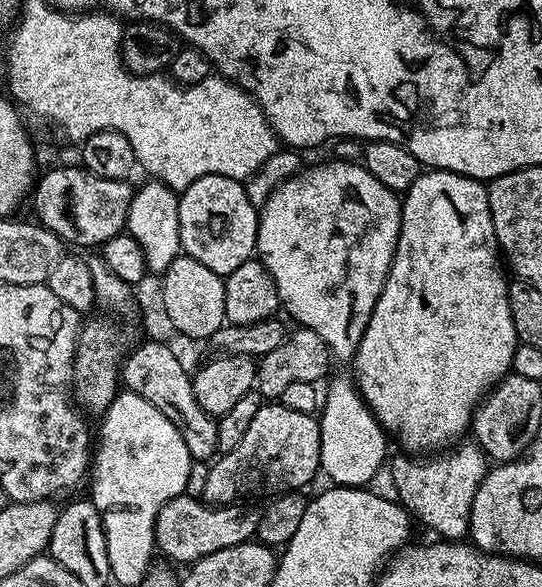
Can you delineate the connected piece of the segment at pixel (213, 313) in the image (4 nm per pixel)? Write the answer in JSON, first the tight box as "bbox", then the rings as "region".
{"bbox":[161,254,225,340],"region":[[[178,254],[166,272],[161,275],[163,292],[161,298],[165,313],[169,313],[169,321],[173,321],[176,332],[191,339],[210,340],[211,335],[225,326],[225,279],[213,273],[206,265],[201,265],[193,257]]]}

